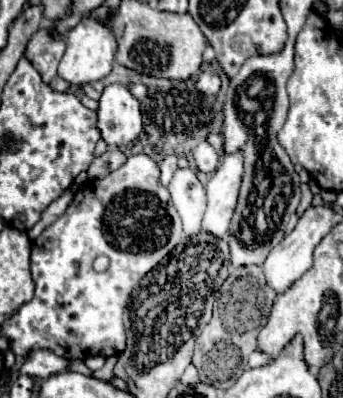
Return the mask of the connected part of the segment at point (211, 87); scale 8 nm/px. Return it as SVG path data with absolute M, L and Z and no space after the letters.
M204 70L204 72L198 76L198 80L196 80L196 88L198 88L198 92L202 92L202 94L214 96L214 94L220 90L220 78L218 78L218 74L214 74L214 72L210 72L210 70Z

